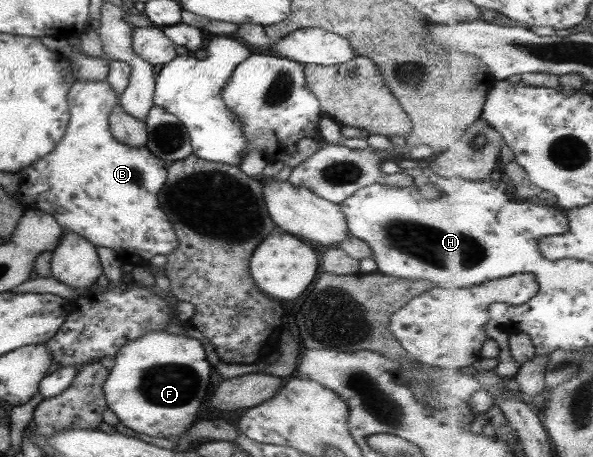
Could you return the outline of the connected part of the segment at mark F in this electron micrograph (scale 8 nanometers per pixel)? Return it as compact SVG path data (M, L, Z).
M151 331L122 345L113 360L114 365L108 371L106 382L102 384L103 394L107 409L120 419L124 427L144 435L170 439L172 436L179 436L198 420L196 411L211 392L210 370L213 368L206 362L204 349L199 341L180 337L176 333Z

